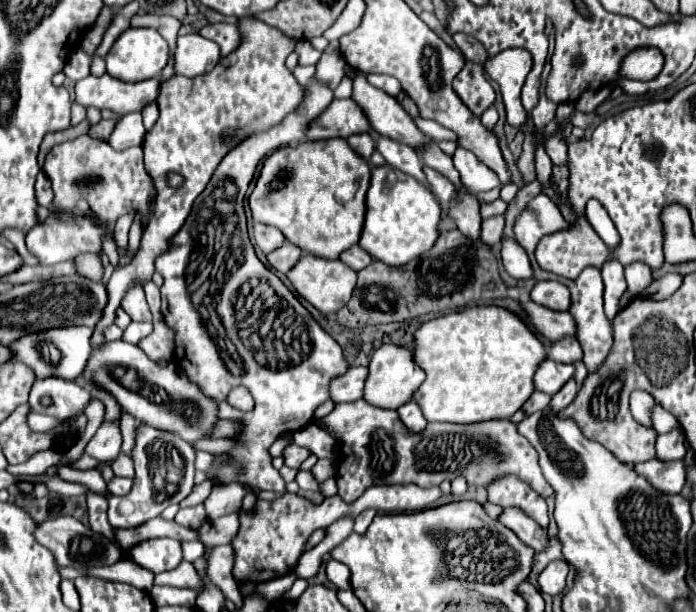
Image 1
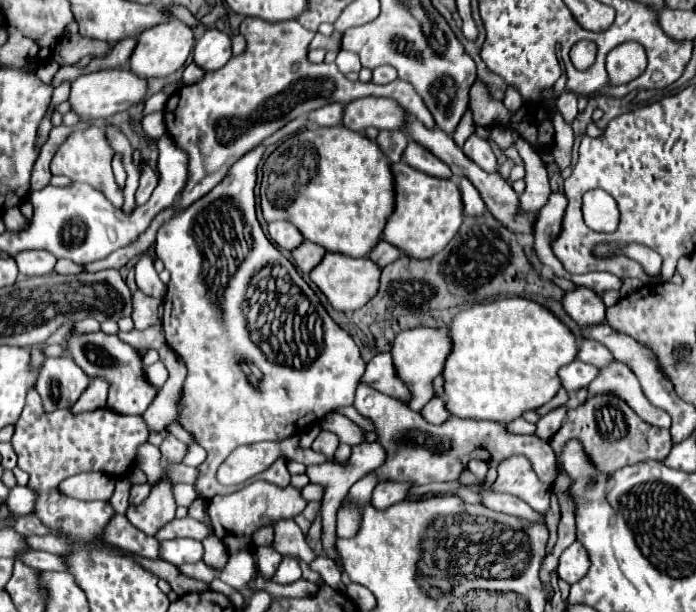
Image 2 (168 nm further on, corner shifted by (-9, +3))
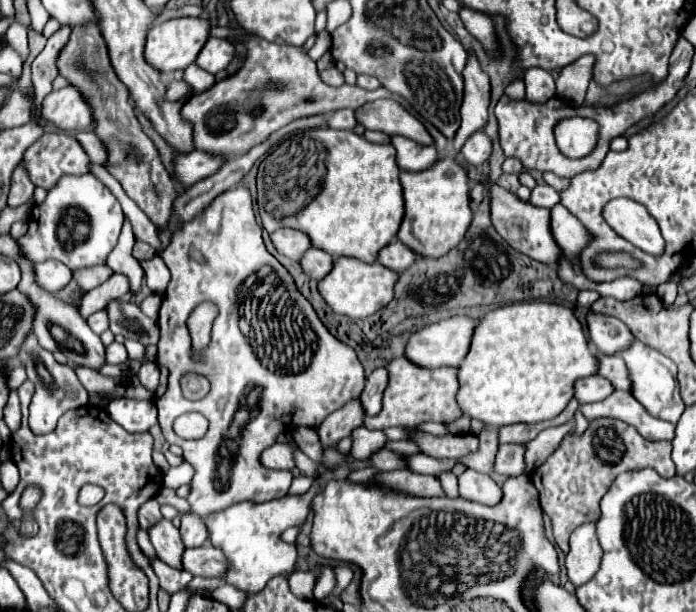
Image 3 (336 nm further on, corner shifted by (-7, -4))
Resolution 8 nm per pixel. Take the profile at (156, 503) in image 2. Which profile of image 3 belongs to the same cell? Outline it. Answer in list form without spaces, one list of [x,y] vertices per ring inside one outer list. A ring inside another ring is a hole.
[[[161,519],[161,521],[157,521],[157,525],[151,525],[147,533],[157,551],[157,557],[161,561],[165,561],[167,565],[181,569],[181,555],[183,555],[185,547],[179,537],[179,529],[173,527],[171,521]]]

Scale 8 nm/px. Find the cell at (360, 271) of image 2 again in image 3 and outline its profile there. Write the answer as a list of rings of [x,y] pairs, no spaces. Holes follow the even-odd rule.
[[[337,257],[329,277],[323,277],[317,289],[335,313],[347,315],[351,319],[361,319],[373,315],[393,299],[395,281],[397,281],[397,273],[383,267],[381,263],[367,265],[363,261],[353,261],[351,257]]]

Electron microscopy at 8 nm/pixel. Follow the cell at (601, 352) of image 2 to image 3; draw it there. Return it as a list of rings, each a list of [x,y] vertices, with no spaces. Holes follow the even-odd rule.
[[[597,355],[597,359],[599,359],[597,375],[609,379],[615,389],[631,391],[631,381],[629,381],[629,375],[627,375],[627,367],[625,367],[621,357],[617,357],[617,355],[613,355],[613,357]]]

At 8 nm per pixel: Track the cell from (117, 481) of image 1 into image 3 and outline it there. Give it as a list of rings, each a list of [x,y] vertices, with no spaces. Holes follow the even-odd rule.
[[[155,499],[153,501],[145,501],[145,505],[141,505],[141,509],[137,511],[137,519],[139,519],[139,525],[147,531],[155,521],[161,519],[159,503]]]

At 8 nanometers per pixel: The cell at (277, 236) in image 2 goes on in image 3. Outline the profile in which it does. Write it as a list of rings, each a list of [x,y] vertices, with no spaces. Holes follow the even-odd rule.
[[[289,227],[277,229],[271,235],[271,241],[281,255],[285,255],[289,259],[295,259],[295,261],[299,261],[303,257],[303,253],[311,247],[311,241],[305,233],[297,231],[297,229],[289,229]]]

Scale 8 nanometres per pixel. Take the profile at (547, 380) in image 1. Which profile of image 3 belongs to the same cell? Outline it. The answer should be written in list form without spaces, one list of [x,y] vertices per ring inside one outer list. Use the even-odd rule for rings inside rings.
[[[597,375],[585,377],[585,379],[577,379],[575,381],[575,399],[583,405],[583,403],[593,403],[593,401],[601,401],[605,397],[609,397],[613,393],[613,385]]]

